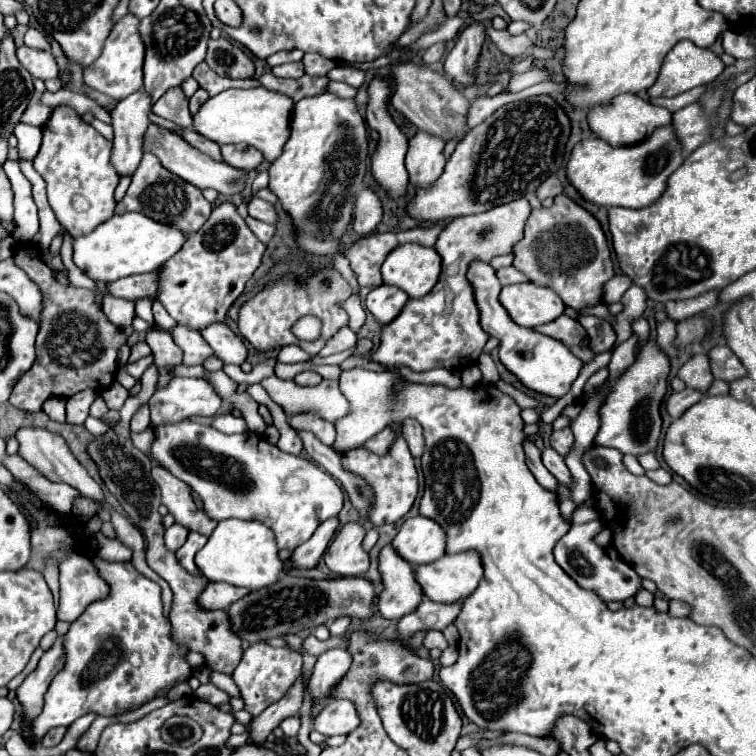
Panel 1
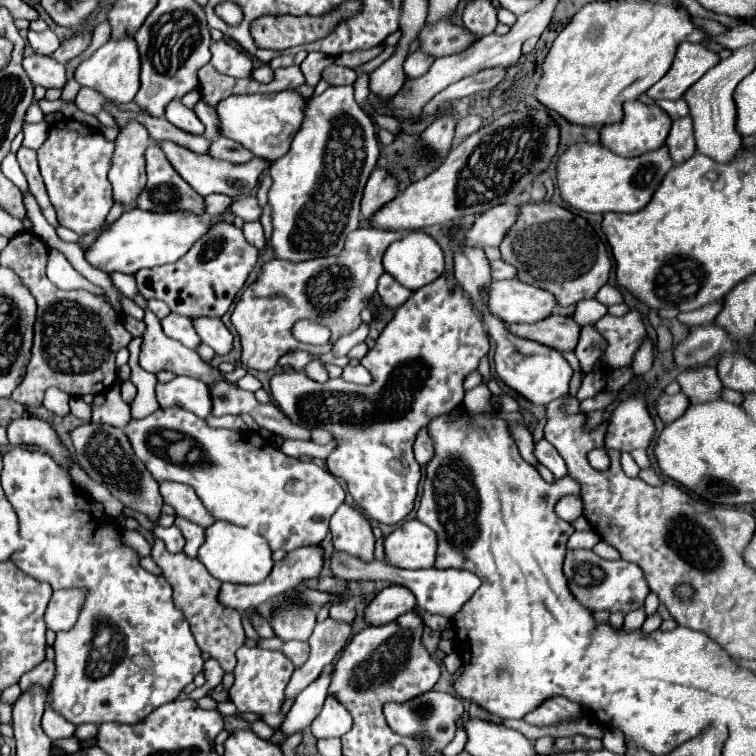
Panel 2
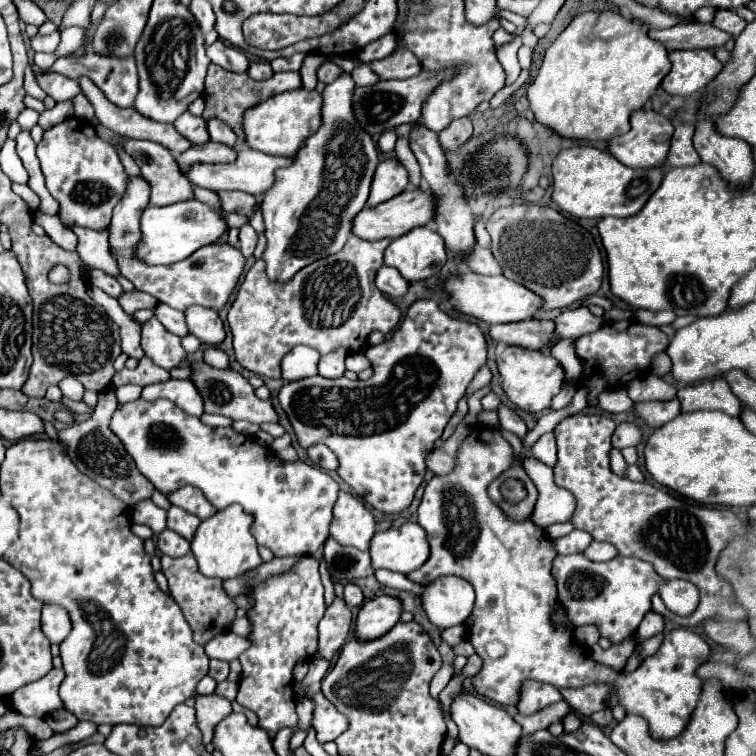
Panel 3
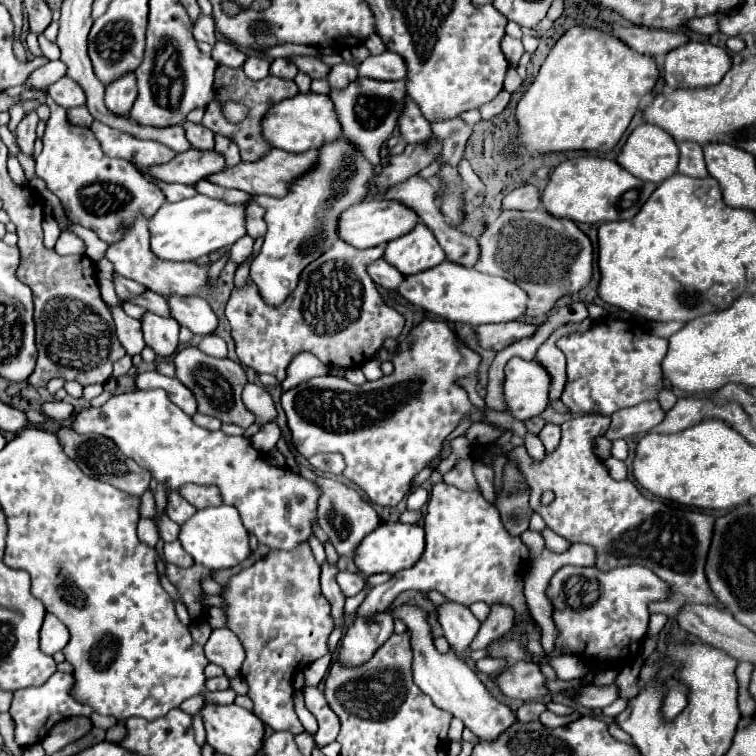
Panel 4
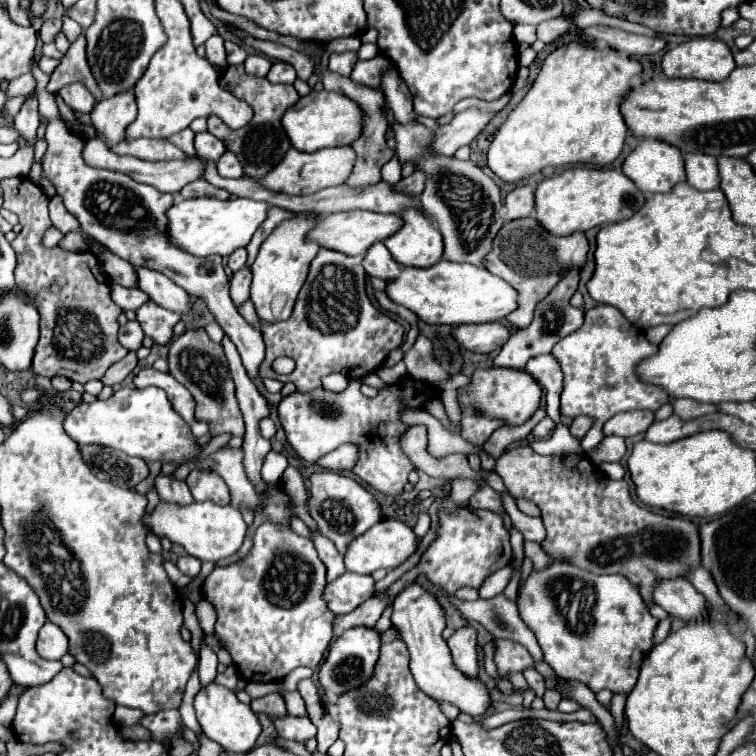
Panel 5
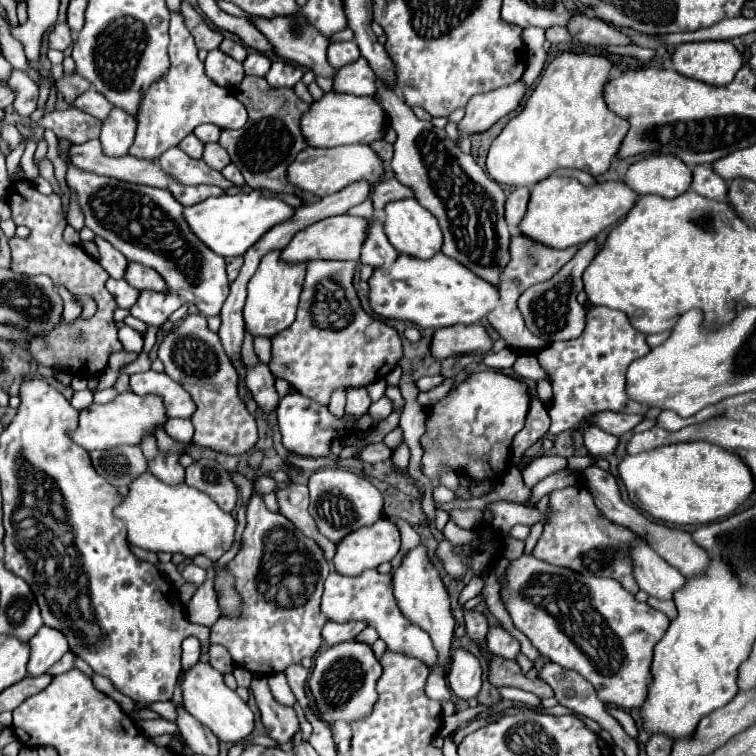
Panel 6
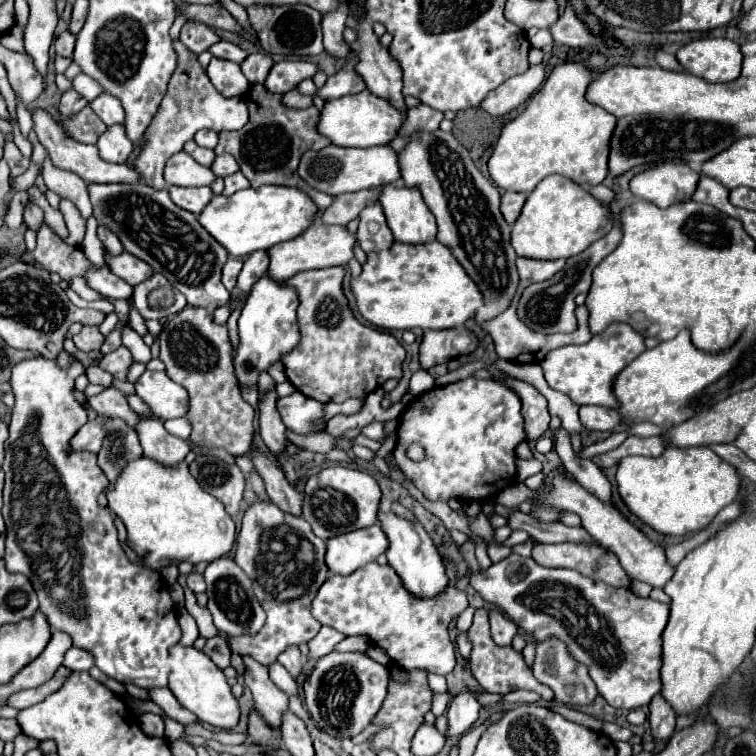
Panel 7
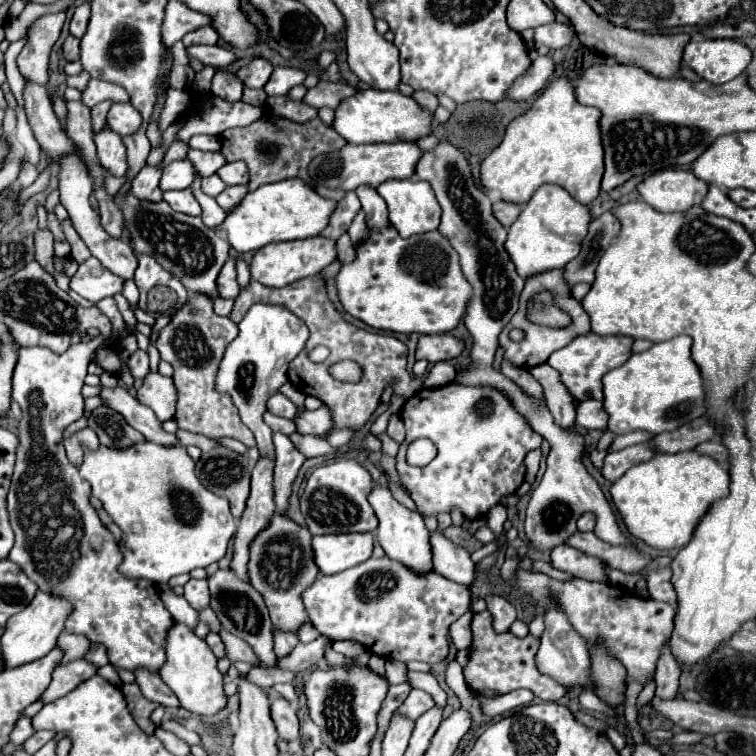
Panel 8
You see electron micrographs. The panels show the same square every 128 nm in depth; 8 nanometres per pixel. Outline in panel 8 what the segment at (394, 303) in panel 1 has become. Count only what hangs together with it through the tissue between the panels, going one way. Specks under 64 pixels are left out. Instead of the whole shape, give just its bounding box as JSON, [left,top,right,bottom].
[356,186,388,230]

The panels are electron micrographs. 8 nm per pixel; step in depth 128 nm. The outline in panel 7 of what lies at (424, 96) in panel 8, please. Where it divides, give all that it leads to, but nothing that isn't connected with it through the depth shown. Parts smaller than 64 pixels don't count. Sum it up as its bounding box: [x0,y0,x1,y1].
[398,104,444,136]

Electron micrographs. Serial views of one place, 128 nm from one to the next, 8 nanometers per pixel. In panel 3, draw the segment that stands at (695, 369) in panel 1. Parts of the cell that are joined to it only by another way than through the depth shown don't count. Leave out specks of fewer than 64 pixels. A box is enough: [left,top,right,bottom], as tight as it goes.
[678,378,740,416]

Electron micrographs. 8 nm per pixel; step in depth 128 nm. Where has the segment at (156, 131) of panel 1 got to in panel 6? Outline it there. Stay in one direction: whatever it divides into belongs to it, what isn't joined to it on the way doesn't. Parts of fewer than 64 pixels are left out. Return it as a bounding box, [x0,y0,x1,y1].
[286,144,386,198]

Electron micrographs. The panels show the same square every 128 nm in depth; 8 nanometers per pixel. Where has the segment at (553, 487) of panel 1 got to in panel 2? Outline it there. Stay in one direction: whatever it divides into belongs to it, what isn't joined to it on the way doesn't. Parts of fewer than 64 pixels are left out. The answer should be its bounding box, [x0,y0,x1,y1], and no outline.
[510,424,538,468]

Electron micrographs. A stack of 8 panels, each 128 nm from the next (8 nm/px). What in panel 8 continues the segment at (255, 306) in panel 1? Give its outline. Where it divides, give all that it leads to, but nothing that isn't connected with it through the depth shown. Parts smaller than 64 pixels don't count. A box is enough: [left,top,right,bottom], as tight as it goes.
[230,274,422,430]

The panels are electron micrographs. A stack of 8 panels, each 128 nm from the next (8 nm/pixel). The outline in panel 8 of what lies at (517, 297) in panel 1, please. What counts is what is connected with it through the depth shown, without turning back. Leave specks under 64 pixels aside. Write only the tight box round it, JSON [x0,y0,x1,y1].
[336,226,472,334]

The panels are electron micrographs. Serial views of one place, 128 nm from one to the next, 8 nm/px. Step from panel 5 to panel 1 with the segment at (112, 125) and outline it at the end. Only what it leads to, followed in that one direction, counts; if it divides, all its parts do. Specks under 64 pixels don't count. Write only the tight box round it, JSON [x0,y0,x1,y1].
[84,14,144,100]

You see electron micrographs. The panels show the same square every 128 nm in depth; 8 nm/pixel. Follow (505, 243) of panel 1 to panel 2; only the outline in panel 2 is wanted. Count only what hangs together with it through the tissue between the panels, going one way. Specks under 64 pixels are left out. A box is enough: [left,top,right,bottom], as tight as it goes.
[270,204,520,524]

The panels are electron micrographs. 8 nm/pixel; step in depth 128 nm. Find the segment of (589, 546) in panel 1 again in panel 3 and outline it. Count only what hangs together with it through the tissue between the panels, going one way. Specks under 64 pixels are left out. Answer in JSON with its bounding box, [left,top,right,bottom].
[552,554,666,644]

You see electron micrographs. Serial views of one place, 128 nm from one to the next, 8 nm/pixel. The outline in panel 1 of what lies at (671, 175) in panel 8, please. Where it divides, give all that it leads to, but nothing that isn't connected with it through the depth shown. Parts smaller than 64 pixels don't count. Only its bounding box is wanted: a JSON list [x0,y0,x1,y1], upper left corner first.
[588,94,672,146]

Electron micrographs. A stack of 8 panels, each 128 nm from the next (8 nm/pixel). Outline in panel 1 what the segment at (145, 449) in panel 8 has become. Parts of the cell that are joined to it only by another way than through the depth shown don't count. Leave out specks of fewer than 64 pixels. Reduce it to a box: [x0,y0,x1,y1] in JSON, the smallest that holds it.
[196,520,286,590]

